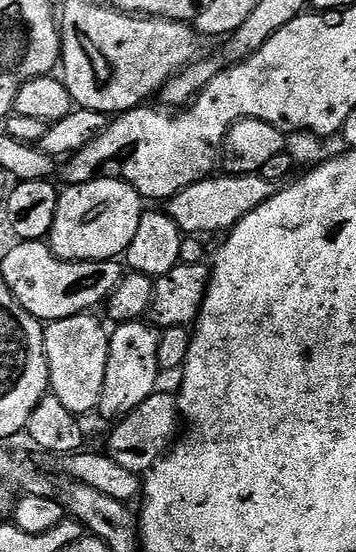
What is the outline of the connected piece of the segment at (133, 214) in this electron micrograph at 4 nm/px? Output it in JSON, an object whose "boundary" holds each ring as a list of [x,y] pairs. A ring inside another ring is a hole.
{"boundary":[[[94,180],[64,187],[59,194],[57,218],[51,227],[52,252],[62,260],[114,260],[122,257],[137,234],[144,201],[123,180]]]}

